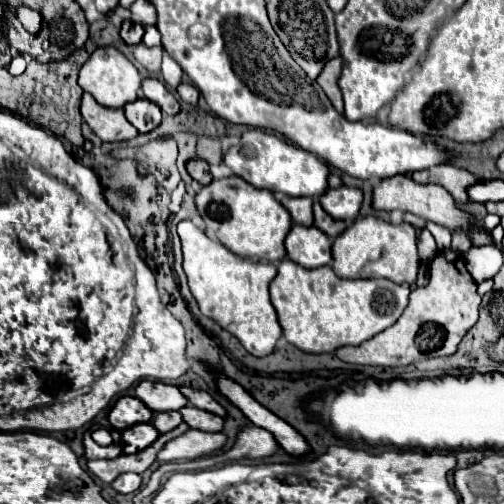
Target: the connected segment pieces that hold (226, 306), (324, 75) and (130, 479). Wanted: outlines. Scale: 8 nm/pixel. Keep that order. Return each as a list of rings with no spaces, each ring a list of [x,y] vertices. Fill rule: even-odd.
[[[189,220],[179,222],[177,232],[183,244],[183,270],[189,278],[189,288],[199,304],[199,310],[207,318],[215,320],[223,330],[231,332],[249,354],[271,354],[277,338],[281,336],[281,326],[269,300],[269,282],[275,278],[277,266],[271,262],[245,260],[233,254]]]
[[[333,58],[331,62],[327,62],[327,66],[321,70],[317,82],[323,88],[323,92],[327,94],[327,98],[331,100],[331,104],[335,106],[337,112],[343,112],[343,98],[341,98],[341,90],[337,86],[337,78],[341,74],[341,58]]]
[[[127,472],[127,474],[123,474],[123,476],[117,476],[117,478],[111,482],[111,486],[113,486],[117,492],[121,492],[121,494],[131,494],[131,492],[139,490],[139,486],[141,486],[141,476],[139,476],[139,474],[133,474],[133,472]]]

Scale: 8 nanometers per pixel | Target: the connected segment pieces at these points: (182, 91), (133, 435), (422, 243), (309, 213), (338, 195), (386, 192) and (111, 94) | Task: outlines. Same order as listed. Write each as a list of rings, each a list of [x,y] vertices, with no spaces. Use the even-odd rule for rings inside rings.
[[[181,82],[181,84],[177,86],[177,94],[179,94],[179,98],[181,98],[183,102],[187,102],[187,104],[191,104],[191,106],[197,106],[199,90],[197,90],[193,84],[185,84],[185,82]]]
[[[151,422],[135,424],[121,432],[121,448],[125,454],[135,454],[151,446],[157,438],[159,438],[159,432],[155,430],[155,426],[151,426]]]
[[[421,230],[419,234],[419,258],[423,264],[429,264],[435,256],[437,256],[437,246],[435,246],[435,240],[431,236],[429,230]]]
[[[283,196],[281,204],[287,208],[287,212],[291,214],[293,222],[303,224],[303,226],[311,226],[313,224],[313,210],[311,210],[311,198],[291,198],[291,196]]]
[[[329,188],[321,196],[321,206],[331,214],[335,220],[355,220],[361,212],[363,192],[359,188]]]
[[[395,176],[395,178],[381,180],[381,184],[377,184],[373,188],[373,206],[377,210],[387,210],[387,212],[401,210],[401,212],[417,214],[427,222],[441,224],[449,232],[467,232],[473,246],[491,246],[491,244],[495,246],[495,240],[491,238],[491,232],[481,224],[481,220],[475,214],[469,214],[469,212],[461,210],[455,204],[455,200],[451,198],[451,194],[447,194],[447,190],[443,190],[441,186],[435,186],[435,184],[417,184],[409,176]]]
[[[113,46],[97,48],[89,60],[83,64],[79,72],[79,86],[89,92],[99,104],[111,106],[111,108],[123,108],[127,102],[137,100],[139,88],[141,88],[141,76],[137,68]]]

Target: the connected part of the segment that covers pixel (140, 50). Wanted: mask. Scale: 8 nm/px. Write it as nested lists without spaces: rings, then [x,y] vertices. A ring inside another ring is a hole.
[[[137,44],[133,50],[137,62],[141,62],[149,72],[159,72],[161,68],[161,48],[147,48],[145,44]]]

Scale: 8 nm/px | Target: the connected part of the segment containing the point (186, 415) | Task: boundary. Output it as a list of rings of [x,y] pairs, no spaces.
[[[185,406],[179,412],[183,420],[189,424],[189,428],[199,428],[203,432],[221,432],[223,430],[223,418],[219,418],[217,414],[211,414],[195,406]]]

